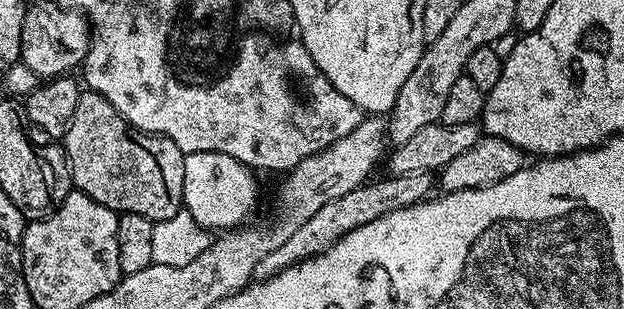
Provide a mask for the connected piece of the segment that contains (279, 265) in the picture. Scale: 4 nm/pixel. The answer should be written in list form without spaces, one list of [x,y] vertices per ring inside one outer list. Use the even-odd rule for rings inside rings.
[[[429,172],[400,174],[399,176],[386,174],[384,176],[383,180],[374,178],[361,184],[349,194],[328,202],[328,206],[320,206],[320,210],[316,210],[316,214],[312,214],[312,218],[308,218],[308,222],[304,222],[304,226],[300,226],[300,230],[296,230],[296,234],[288,238],[288,242],[276,246],[272,254],[256,262],[254,276],[258,280],[267,280],[269,276],[275,276],[278,272],[291,268],[294,264],[299,264],[301,260],[320,255],[321,252],[332,247],[344,234],[360,226],[368,226],[368,222],[376,222],[376,218],[384,214],[392,214],[392,210],[407,208],[427,199],[431,195],[430,187],[433,184],[435,187],[436,184],[435,177]]]

